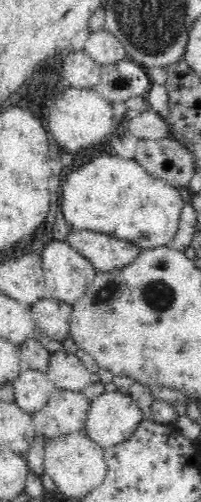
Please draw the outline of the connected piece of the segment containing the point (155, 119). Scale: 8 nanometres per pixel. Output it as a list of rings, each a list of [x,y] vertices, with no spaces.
[[[148,108],[137,117],[128,118],[126,126],[129,134],[137,139],[159,140],[172,135],[172,129],[168,121],[164,120],[157,112]]]

